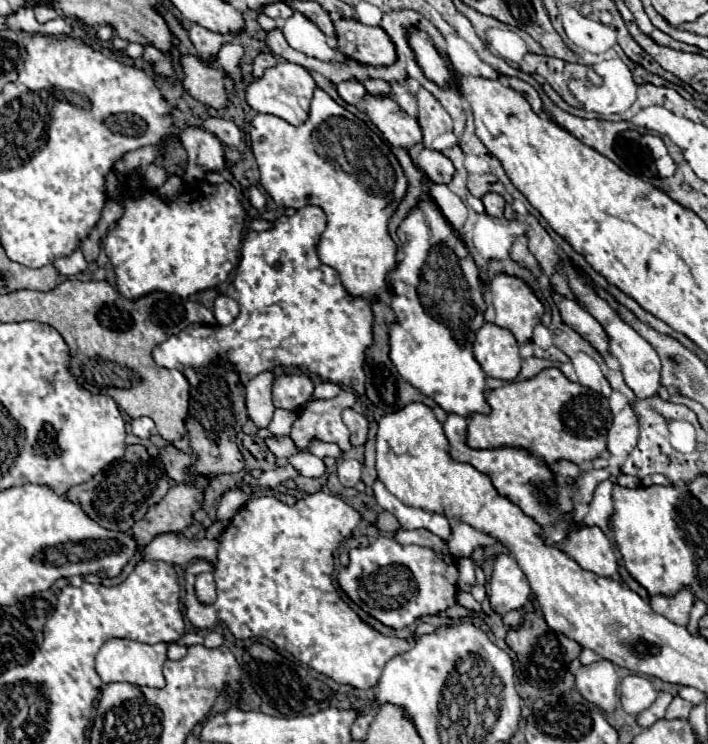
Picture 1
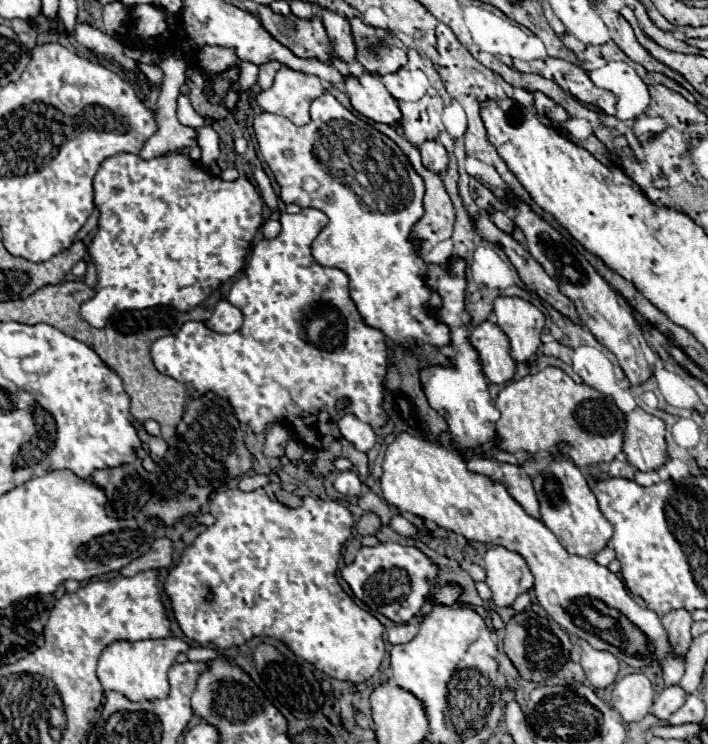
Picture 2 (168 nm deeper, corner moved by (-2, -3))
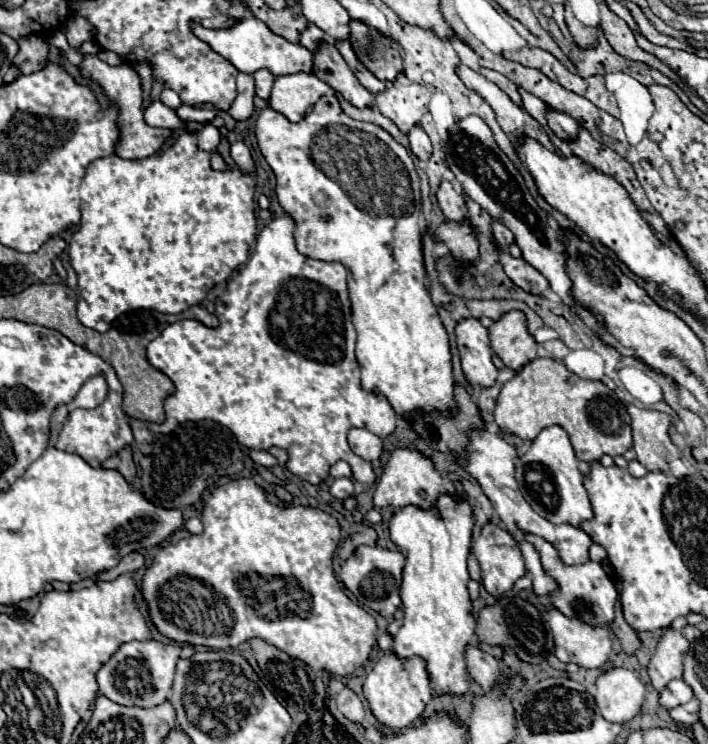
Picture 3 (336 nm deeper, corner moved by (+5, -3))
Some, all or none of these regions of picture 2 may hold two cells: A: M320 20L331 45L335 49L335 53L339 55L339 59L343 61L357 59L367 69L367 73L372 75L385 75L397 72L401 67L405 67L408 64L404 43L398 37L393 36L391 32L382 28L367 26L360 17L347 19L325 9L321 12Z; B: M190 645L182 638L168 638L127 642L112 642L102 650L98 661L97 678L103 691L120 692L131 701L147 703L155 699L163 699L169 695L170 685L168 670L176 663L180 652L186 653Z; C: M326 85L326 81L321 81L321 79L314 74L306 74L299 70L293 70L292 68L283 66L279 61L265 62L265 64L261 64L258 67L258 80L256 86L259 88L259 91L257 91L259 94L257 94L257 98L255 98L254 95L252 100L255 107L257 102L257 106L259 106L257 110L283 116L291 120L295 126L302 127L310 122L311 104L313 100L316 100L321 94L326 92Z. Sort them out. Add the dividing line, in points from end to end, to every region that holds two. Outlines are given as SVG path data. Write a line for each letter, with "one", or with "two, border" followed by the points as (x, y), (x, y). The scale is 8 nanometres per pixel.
A: two, border (348, 19), (352, 39), (356, 58)
B: one
C: two, border (282, 65), (274, 74), (269, 87), (259, 90)

